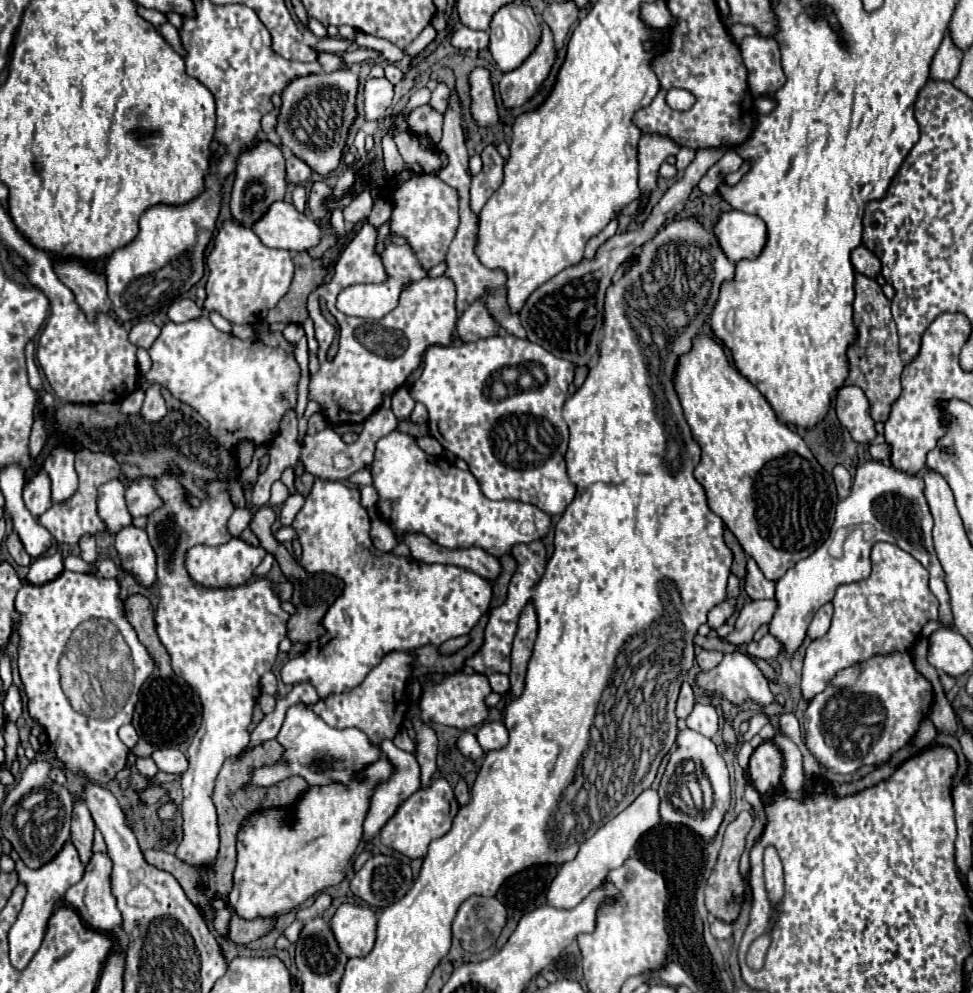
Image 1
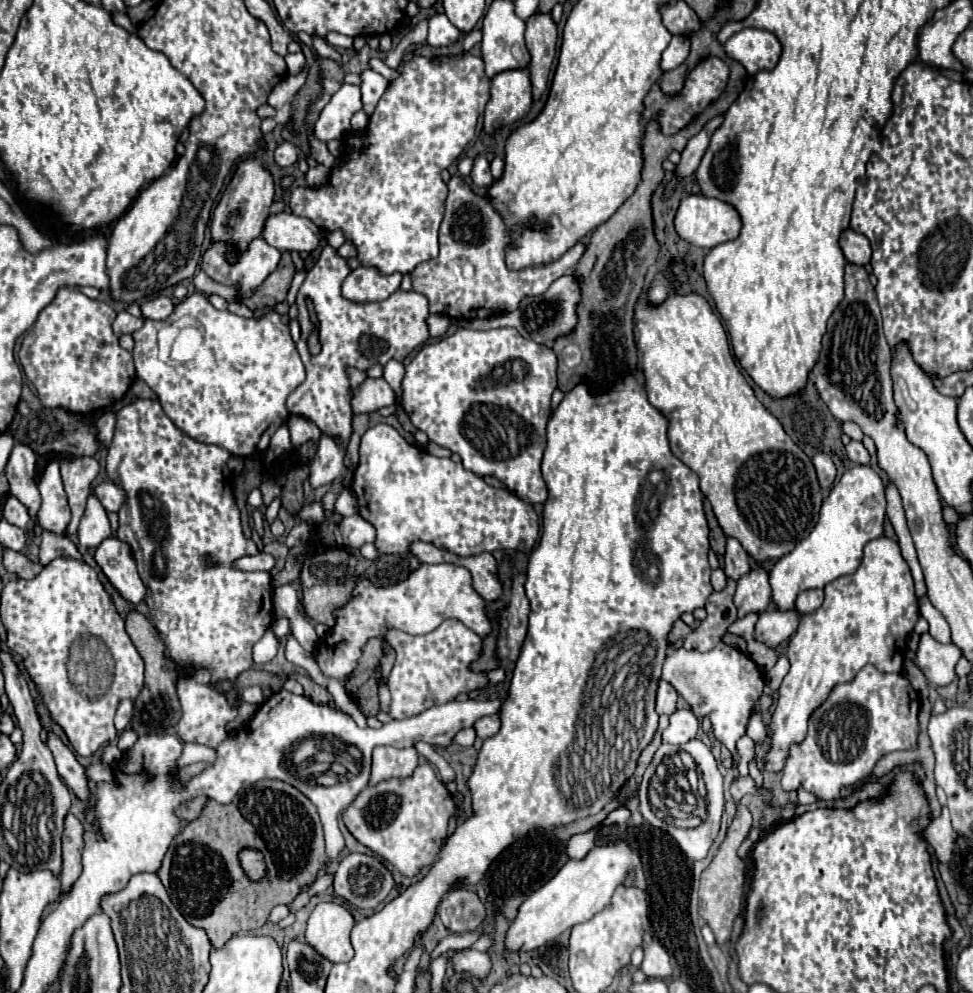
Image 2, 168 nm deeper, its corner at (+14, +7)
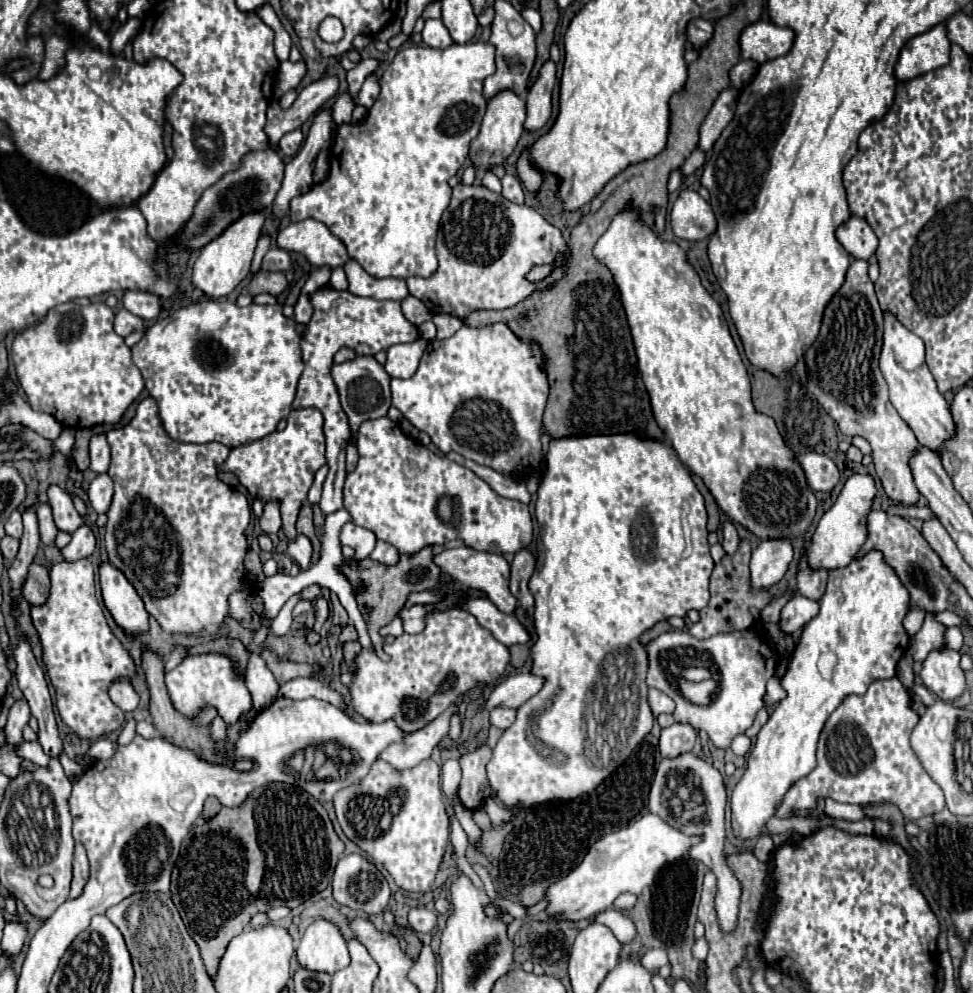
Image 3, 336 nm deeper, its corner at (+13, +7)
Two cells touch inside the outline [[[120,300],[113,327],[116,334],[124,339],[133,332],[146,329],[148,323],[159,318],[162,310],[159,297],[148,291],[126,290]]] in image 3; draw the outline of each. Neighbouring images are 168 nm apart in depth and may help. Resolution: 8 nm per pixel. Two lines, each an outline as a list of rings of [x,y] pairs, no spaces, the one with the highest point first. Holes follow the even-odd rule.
[[[126,290],[120,296],[120,306],[148,323],[156,321],[162,310],[159,297],[148,291]]]
[[[119,306],[119,308],[115,310],[113,327],[116,334],[124,339],[133,332],[139,332],[140,330],[146,329],[147,324],[148,322],[143,321],[143,319],[139,318],[139,316],[135,316],[135,314],[131,314],[131,312],[128,312],[122,306]]]

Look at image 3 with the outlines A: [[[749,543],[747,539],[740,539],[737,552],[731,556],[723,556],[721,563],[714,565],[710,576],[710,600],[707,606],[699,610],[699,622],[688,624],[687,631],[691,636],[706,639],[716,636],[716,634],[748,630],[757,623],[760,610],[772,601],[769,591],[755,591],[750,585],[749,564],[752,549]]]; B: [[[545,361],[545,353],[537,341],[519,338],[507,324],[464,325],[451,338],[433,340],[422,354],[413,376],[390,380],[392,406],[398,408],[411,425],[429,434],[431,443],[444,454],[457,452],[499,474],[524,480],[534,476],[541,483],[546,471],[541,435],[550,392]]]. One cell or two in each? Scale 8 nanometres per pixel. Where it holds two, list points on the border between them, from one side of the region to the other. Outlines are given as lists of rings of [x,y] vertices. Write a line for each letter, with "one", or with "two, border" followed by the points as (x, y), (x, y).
A: one
B: one

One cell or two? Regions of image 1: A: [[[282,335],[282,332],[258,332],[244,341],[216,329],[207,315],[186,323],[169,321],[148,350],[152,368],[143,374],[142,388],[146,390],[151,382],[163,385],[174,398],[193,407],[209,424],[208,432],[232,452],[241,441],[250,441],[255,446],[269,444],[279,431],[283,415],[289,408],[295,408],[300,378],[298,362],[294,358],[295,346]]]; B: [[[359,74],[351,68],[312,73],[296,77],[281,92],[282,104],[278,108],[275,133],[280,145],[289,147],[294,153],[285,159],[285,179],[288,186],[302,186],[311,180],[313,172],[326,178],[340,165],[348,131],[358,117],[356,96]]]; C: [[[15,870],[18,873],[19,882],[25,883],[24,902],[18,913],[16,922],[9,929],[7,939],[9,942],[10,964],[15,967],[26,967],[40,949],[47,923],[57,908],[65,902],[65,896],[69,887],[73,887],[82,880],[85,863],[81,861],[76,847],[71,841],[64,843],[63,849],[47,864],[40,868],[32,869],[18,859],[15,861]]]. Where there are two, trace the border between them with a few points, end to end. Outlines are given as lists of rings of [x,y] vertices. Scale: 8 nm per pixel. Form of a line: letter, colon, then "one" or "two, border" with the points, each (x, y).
A: one
B: two, border (293, 155), (297, 156), (312, 172)
C: one

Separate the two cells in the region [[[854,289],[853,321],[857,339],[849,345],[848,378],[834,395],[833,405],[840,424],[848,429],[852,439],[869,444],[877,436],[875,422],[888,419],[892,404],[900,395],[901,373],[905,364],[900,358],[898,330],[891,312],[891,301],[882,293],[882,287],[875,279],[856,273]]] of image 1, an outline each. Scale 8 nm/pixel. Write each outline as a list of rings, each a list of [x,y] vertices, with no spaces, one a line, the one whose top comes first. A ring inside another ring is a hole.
[[[861,273],[855,274],[855,299],[853,321],[857,329],[857,339],[847,351],[849,374],[846,385],[857,385],[868,396],[869,412],[875,422],[885,422],[892,404],[901,392],[901,373],[905,364],[900,358],[897,325],[891,312],[891,301],[875,279]]]
[[[844,384],[834,395],[833,405],[840,424],[848,429],[854,441],[862,444],[874,441],[877,436],[875,421],[869,412],[868,396],[863,389]]]

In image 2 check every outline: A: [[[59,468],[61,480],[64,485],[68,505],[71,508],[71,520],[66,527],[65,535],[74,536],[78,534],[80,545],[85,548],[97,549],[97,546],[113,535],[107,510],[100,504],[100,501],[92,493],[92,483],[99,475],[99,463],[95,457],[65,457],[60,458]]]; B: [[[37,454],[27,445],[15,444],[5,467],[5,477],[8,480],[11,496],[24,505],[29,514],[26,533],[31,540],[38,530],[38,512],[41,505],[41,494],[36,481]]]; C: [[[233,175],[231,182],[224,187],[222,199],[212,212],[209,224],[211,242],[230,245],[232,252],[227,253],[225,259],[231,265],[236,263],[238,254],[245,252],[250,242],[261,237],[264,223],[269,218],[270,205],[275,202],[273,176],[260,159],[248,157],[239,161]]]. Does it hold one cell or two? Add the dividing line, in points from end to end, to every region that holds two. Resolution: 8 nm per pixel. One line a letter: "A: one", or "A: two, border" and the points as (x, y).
A: two, border (91, 492), (87, 497), (77, 532)
B: one
C: one

